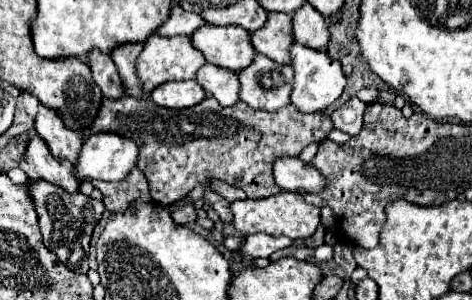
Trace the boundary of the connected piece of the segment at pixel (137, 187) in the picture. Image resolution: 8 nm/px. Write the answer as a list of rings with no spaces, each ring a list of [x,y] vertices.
[[[137,167],[129,173],[129,177],[125,177],[119,183],[105,183],[105,181],[91,181],[91,183],[95,189],[103,193],[103,203],[111,213],[125,213],[129,205],[137,201],[151,203],[147,179]]]

